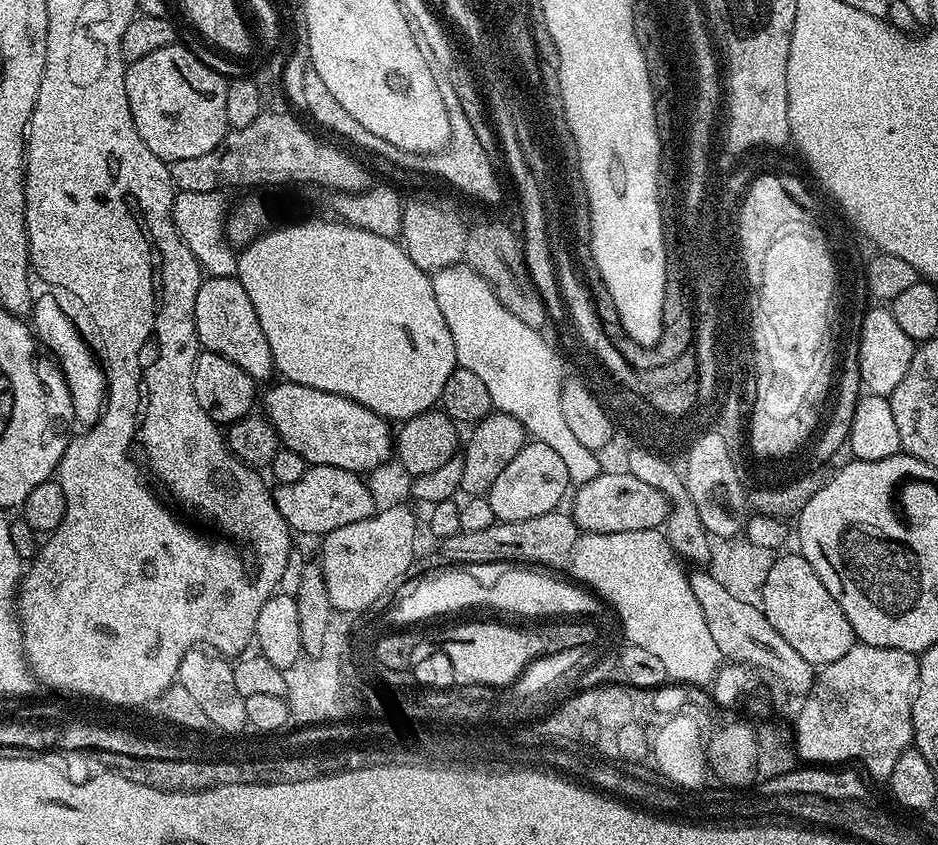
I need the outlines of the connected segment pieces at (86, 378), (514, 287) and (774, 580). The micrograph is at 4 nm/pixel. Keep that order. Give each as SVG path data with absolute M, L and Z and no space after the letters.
M52 290L44 292L32 301L30 324L34 329L34 335L41 345L50 353L51 359L58 365L61 374L64 375L66 386L70 390L72 399L72 414L75 423L80 426L91 426L100 420L104 413L106 397L108 395L108 381L105 369L101 361L92 357L86 341L80 337L76 324L72 321L70 313L64 309L64 304L59 300L57 293Z
M476 224L468 228L464 260L494 290L498 302L514 314L514 318L526 322L526 326L543 329L549 319L544 307L542 294L531 278L524 257L524 246L519 235L516 236L504 224Z
M782 555L775 557L762 588L760 607L764 616L770 626L774 626L774 630L778 630L778 634L782 634L782 638L806 658L806 662L814 666L838 662L838 658L858 642L850 622L846 622L846 614L842 614L842 606L834 602L830 590L822 586L822 578L814 574L814 566L810 566L804 556Z

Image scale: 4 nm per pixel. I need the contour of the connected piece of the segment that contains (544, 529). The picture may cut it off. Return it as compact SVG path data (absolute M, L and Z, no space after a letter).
M557 510L526 518L522 522L505 520L486 526L486 530L466 530L439 541L440 552L453 565L500 562L512 566L539 566L544 570L568 570L578 535L576 523L567 511Z

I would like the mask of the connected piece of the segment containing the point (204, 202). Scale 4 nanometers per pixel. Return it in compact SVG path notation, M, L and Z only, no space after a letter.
M177 191L172 197L172 221L176 223L176 229L182 238L182 242L186 242L190 254L194 254L201 273L208 278L232 278L236 275L236 261L238 256L230 247L226 235L226 221L230 215L230 207L228 208L226 197L227 195L224 192L190 194L189 192L182 191Z

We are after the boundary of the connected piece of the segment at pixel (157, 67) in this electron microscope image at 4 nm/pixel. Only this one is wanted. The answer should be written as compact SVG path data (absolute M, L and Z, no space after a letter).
M177 42L162 50L154 50L154 54L146 54L146 58L138 58L138 62L129 64L124 69L126 98L130 102L134 126L138 134L142 134L142 142L146 142L152 153L165 162L198 158L198 154L207 154L230 131L226 122L228 80L220 77L206 61L199 60L190 49L183 48L182 44Z

